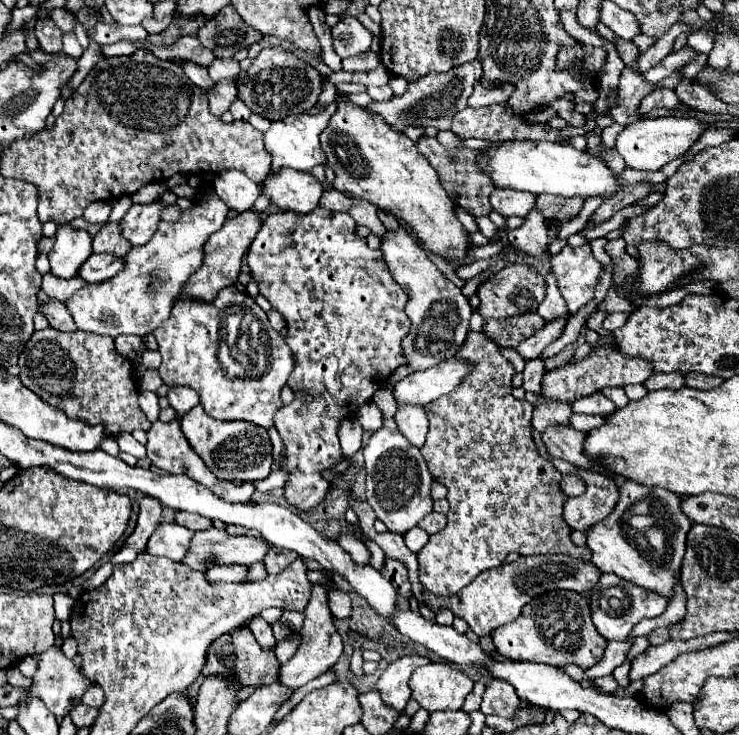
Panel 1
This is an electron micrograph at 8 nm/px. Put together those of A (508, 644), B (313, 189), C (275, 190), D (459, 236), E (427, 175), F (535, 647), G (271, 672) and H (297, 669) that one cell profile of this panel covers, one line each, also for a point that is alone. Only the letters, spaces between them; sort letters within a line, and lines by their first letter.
A F
B C
D E
G
H

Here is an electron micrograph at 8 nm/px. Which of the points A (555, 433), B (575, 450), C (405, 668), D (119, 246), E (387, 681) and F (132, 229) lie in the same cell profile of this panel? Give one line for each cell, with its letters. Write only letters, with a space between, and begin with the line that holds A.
A B
C E
D
F

